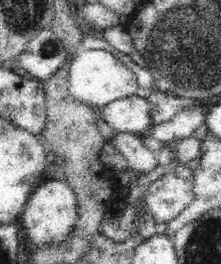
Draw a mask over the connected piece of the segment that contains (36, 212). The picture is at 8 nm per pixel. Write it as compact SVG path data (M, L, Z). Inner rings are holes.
M64 179L49 180L43 186L36 187L28 196L19 222L27 231L27 236L35 245L56 245L68 239L77 220L78 204L75 192Z

